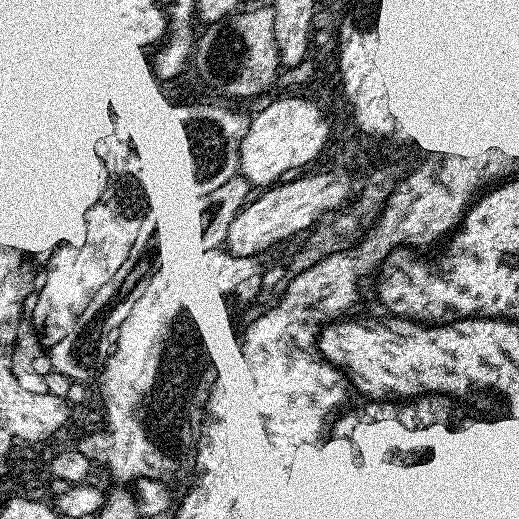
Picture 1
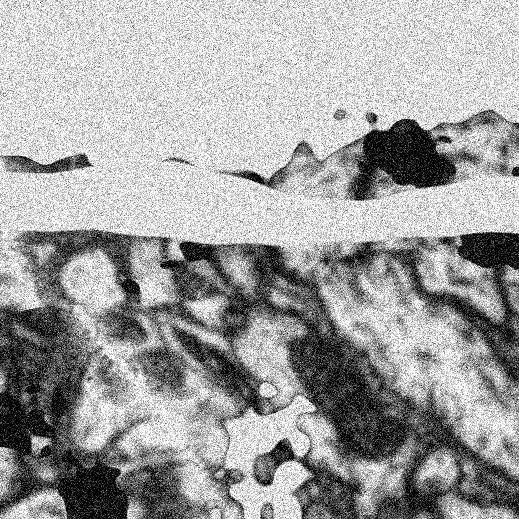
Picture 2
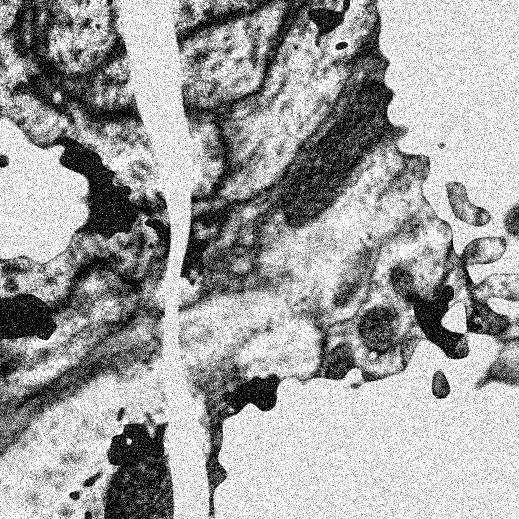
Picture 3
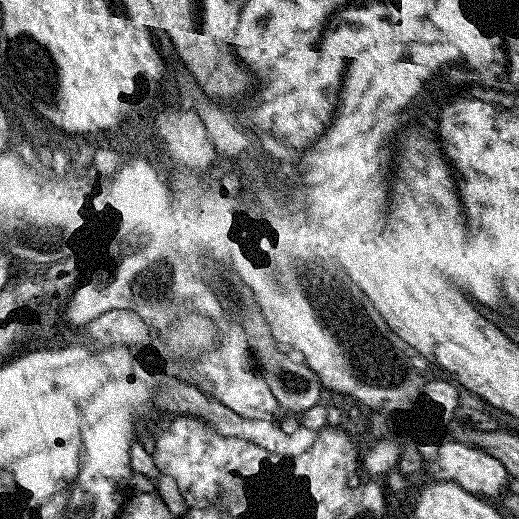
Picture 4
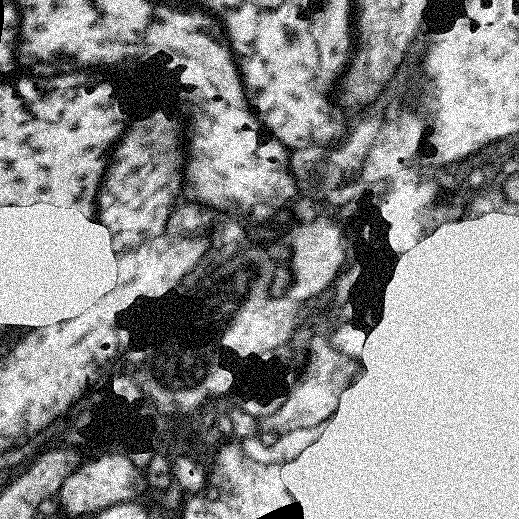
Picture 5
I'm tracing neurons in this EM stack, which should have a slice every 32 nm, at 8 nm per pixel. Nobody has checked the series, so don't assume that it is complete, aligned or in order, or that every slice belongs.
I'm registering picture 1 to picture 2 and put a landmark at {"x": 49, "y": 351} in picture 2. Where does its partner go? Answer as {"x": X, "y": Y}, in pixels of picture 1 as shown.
{"x": 193, "y": 70}

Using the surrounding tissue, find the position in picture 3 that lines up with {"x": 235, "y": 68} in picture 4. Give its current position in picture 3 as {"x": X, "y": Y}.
{"x": 84, "y": 296}

